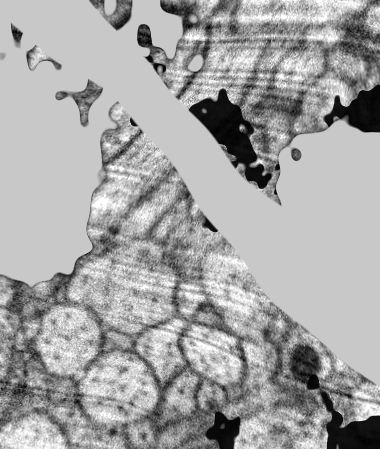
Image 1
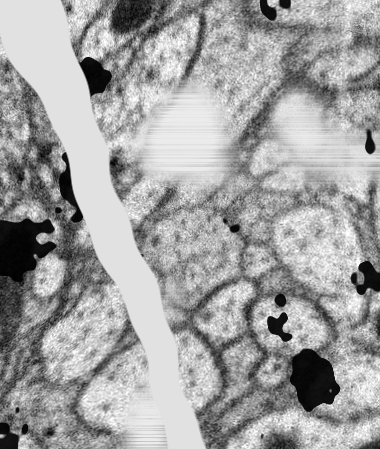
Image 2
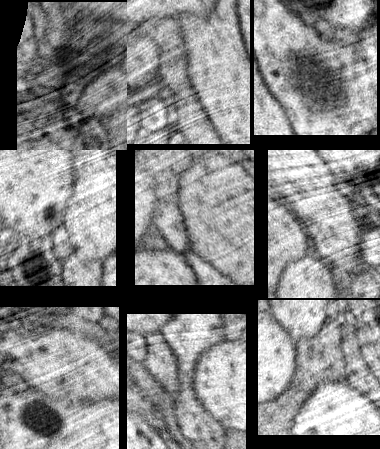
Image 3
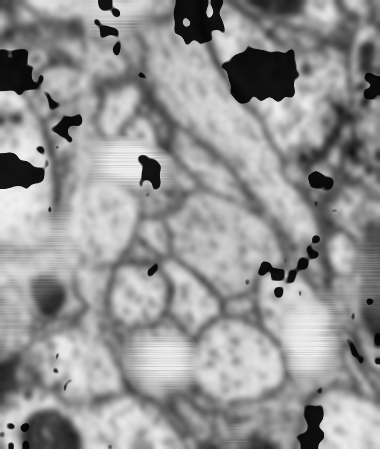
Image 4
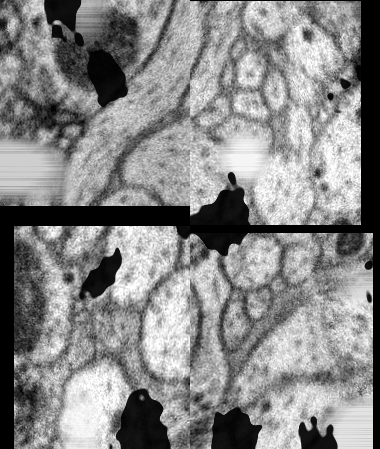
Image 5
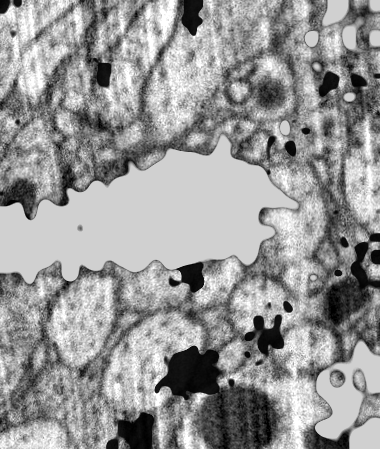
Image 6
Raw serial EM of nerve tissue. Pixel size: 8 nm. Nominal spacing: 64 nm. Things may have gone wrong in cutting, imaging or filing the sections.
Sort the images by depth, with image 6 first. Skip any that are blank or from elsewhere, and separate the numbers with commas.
6, 2, 4, 1, 3, 5

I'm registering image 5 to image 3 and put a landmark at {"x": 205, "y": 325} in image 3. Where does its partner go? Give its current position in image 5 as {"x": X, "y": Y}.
{"x": 203, "y": 265}

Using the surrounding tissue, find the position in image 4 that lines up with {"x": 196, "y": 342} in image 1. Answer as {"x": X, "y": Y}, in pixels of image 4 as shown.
{"x": 157, "y": 285}

